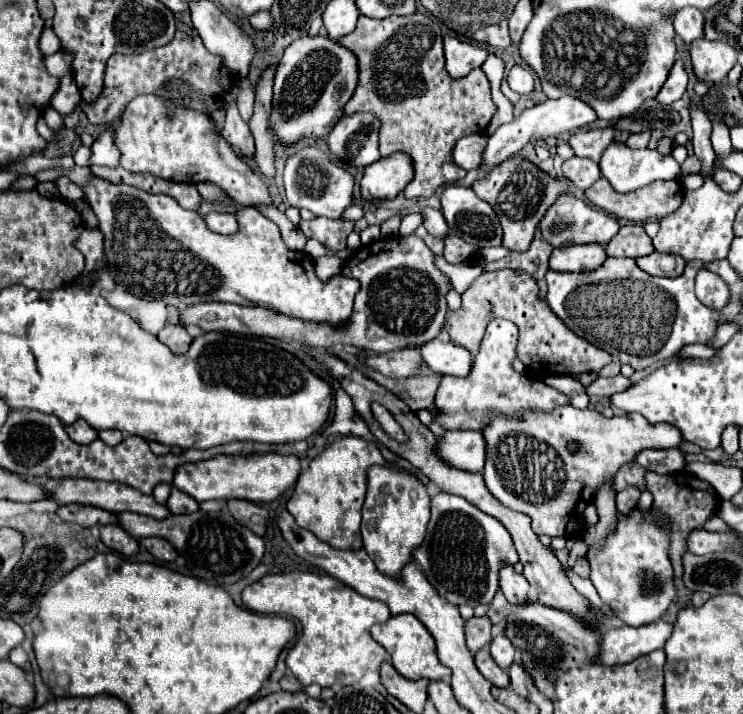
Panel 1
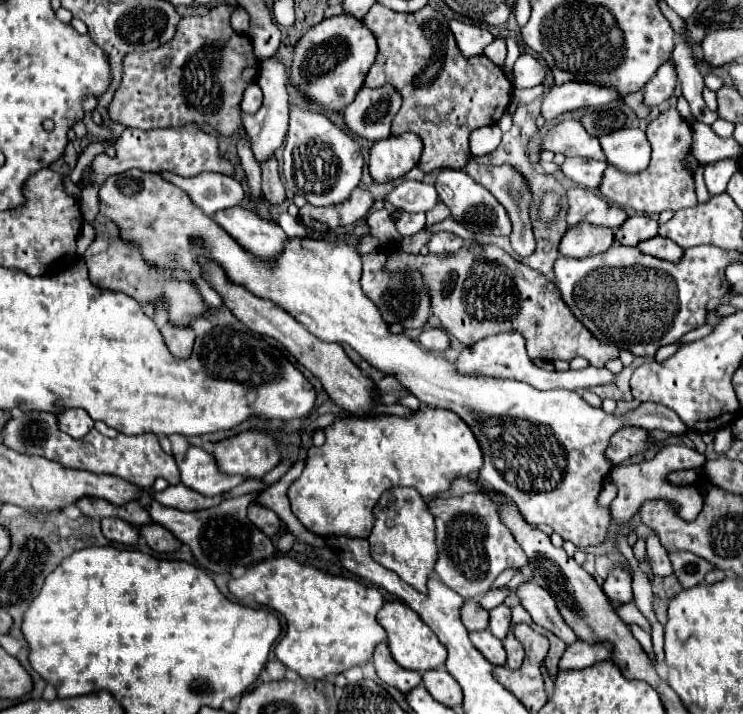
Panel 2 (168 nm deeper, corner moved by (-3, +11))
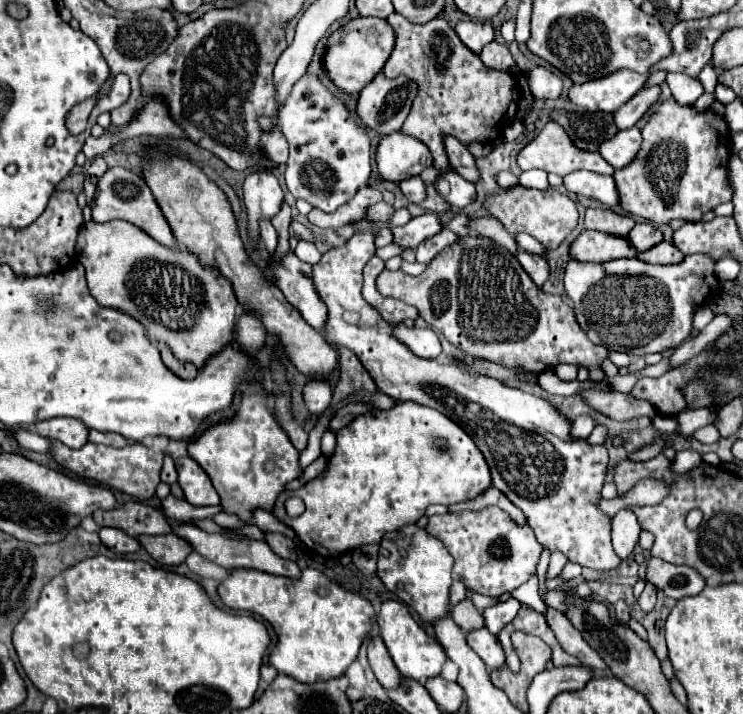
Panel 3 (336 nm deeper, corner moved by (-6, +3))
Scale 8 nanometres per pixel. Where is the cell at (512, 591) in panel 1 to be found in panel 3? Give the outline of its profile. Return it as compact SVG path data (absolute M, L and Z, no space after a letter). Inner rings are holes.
M548 608L546 610L546 620L550 624L550 628L554 630L560 646L576 656L584 666L590 666L594 670L608 670L608 666L600 660L600 656L586 644L586 640L582 638L582 634L572 626L572 622L558 610L554 608Z

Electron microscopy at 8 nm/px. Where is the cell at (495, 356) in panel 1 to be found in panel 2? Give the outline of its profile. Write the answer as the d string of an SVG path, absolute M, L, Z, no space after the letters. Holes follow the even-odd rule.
M507 330L507 332L499 332L487 338L481 338L479 342L465 346L463 352L459 354L455 368L459 374L469 374L469 376L487 376L487 378L497 378L497 380L521 380L527 382L529 386L537 388L537 390L557 390L557 388L565 388L565 390L591 390L595 386L601 384L609 384L613 382L615 374L609 372L605 366L603 368L595 368L595 366L587 366L583 370L567 370L567 372L547 372L541 370L539 366L535 366L531 362L531 358L525 352L525 340L517 330Z

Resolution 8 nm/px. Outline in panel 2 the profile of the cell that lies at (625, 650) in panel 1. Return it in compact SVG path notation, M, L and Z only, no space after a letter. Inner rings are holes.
M577 640L571 646L567 646L565 654L559 660L559 668L567 670L567 668L587 668L593 666L595 662L607 660L613 656L613 644L603 640L603 642L585 642L585 640Z

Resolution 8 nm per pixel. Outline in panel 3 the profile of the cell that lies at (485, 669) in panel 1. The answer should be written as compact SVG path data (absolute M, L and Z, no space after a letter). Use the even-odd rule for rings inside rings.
M486 628L468 632L468 634L466 634L466 642L468 642L468 646L484 660L484 664L486 664L490 670L504 666L502 646L498 644L498 638L496 638L494 634L490 634Z

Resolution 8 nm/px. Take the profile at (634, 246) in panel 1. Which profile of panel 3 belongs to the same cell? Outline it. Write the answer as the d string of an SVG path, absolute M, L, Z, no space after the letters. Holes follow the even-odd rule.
M636 224L630 230L628 240L638 248L638 252L642 252L642 250L650 250L652 246L660 244L664 238L662 238L662 232L654 224Z

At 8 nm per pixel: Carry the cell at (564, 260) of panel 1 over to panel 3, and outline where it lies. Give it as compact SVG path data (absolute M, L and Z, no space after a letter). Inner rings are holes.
M584 230L572 242L570 256L580 262L608 262L614 258L636 258L638 250L626 238Z

